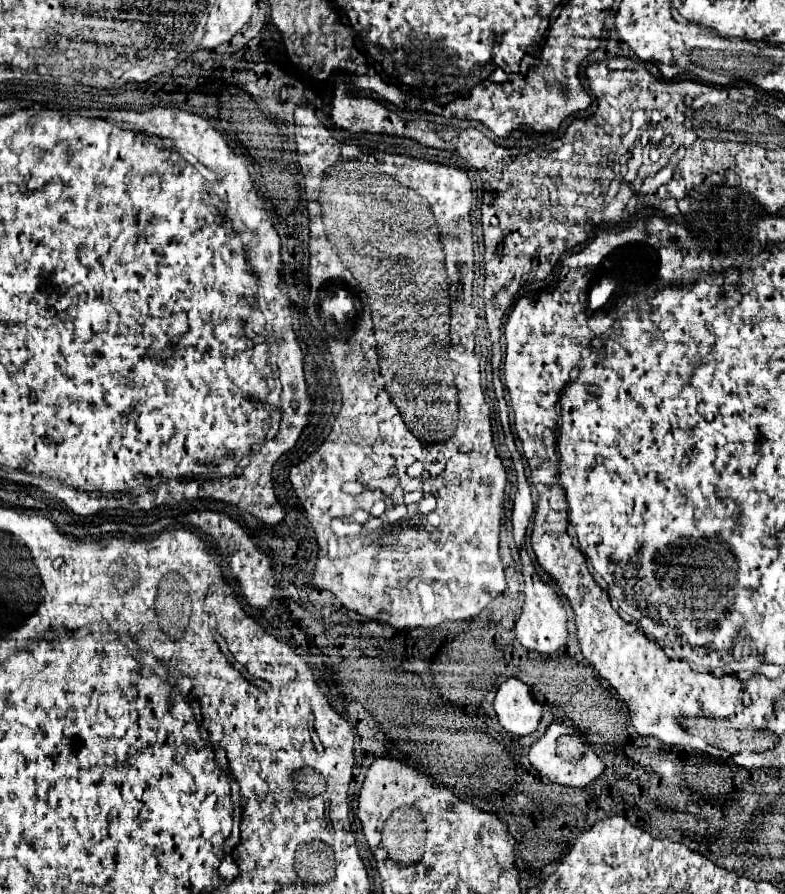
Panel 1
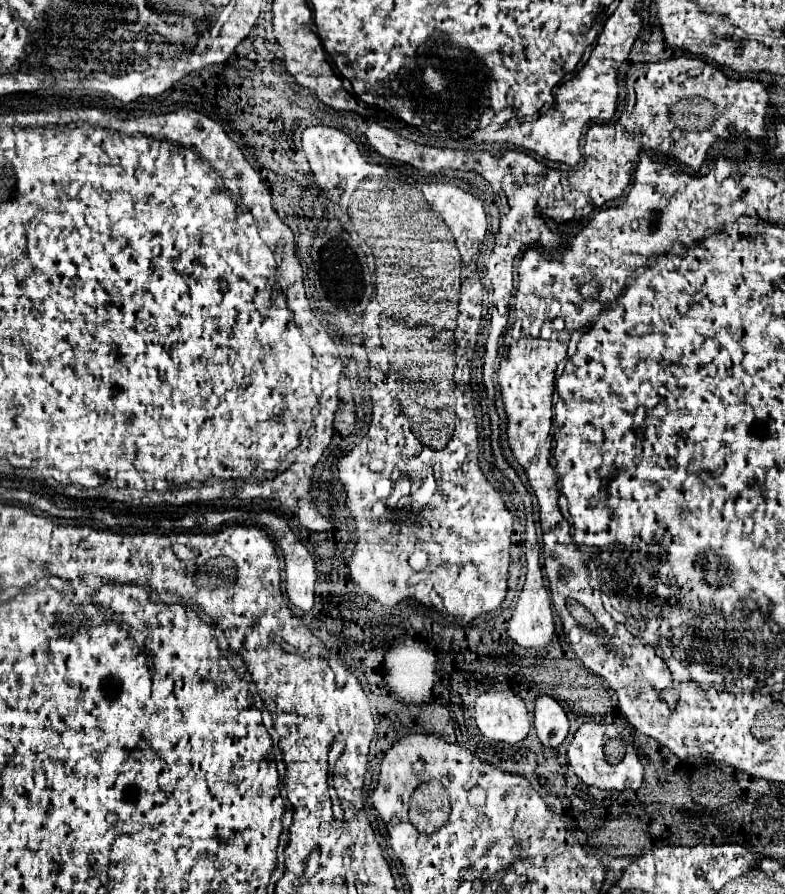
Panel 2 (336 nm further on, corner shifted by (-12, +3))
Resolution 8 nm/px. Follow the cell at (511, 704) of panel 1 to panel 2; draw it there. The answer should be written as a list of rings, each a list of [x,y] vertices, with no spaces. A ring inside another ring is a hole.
[[[543,695],[535,701],[535,729],[539,741],[547,747],[559,747],[569,733],[567,713],[549,695]]]

